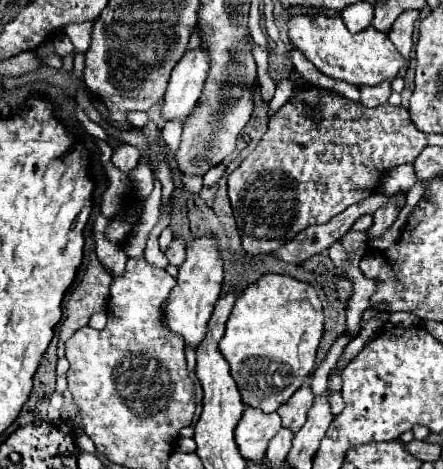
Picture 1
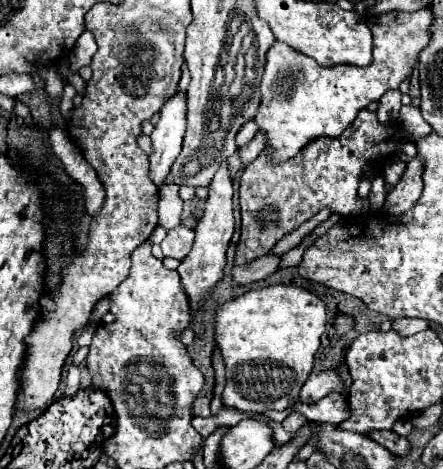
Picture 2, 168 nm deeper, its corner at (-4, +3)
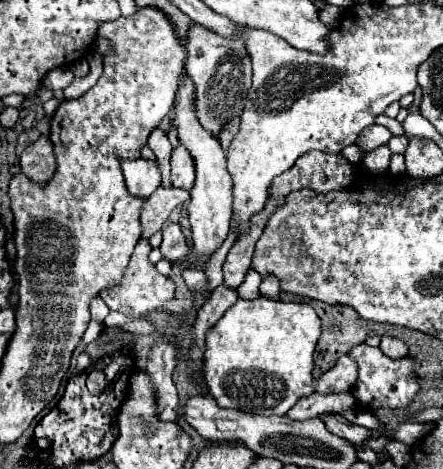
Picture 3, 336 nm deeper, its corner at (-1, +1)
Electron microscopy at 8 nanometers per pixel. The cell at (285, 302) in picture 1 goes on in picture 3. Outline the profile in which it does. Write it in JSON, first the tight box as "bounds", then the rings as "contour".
{"bounds":[203,299,321,415],"contour":[[[239,299],[209,331],[203,365],[209,393],[225,409],[285,415],[301,397],[315,391],[313,351],[319,335],[321,321],[307,303]]]}

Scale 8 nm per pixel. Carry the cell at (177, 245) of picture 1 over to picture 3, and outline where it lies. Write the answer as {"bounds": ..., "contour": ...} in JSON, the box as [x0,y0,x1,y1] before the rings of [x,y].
{"bounds":[161,223,187,263],"contour":[[[169,223],[165,229],[163,229],[163,243],[161,243],[161,253],[165,259],[169,259],[171,263],[179,261],[181,257],[187,255],[187,243],[185,243],[185,237],[181,233],[181,227],[179,223]]]}

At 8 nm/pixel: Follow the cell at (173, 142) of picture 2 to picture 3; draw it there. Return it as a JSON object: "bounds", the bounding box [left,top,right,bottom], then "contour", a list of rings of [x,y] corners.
{"bounds":[121,161,161,199],"contour":[[[125,161],[121,163],[121,169],[125,173],[125,185],[127,191],[133,197],[147,199],[157,187],[161,187],[161,175],[157,169],[157,161]]]}

